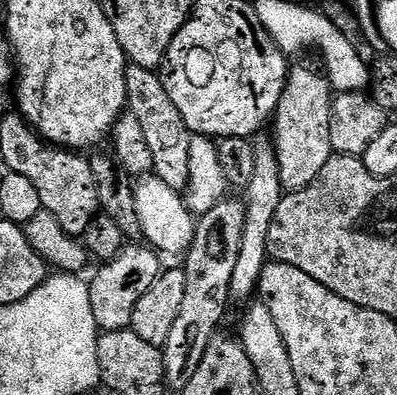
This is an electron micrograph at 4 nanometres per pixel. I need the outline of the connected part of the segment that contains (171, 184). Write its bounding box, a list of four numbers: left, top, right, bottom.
[125,64,191,191]

